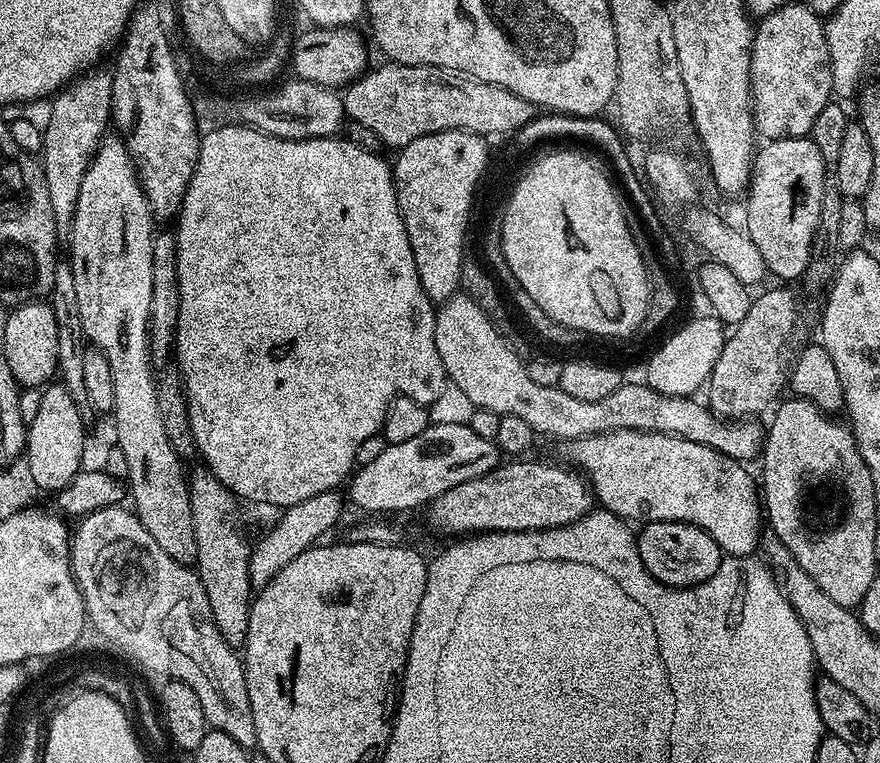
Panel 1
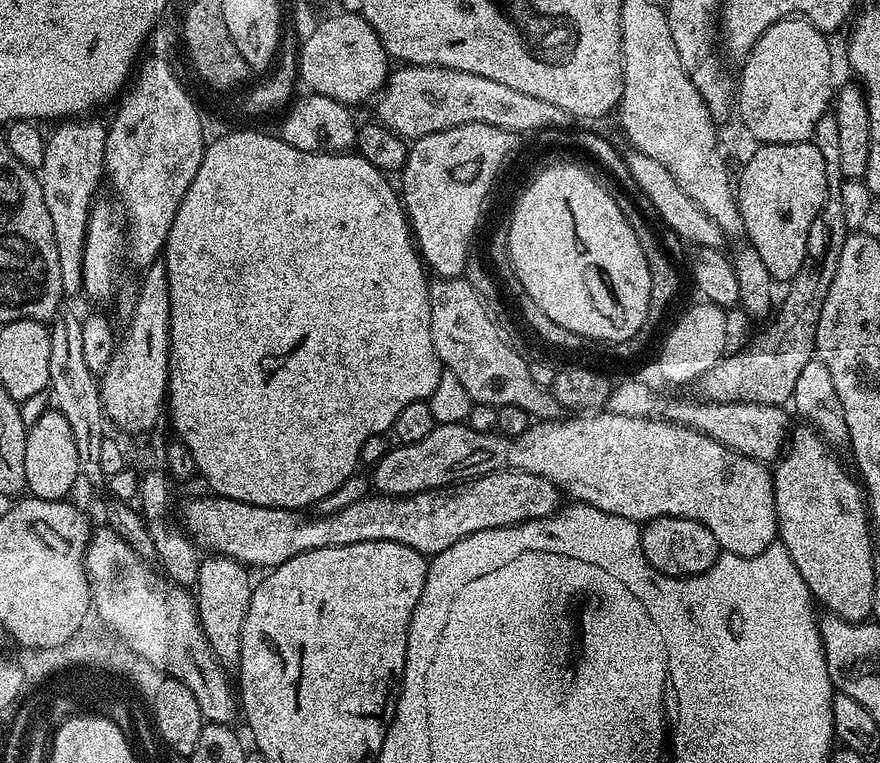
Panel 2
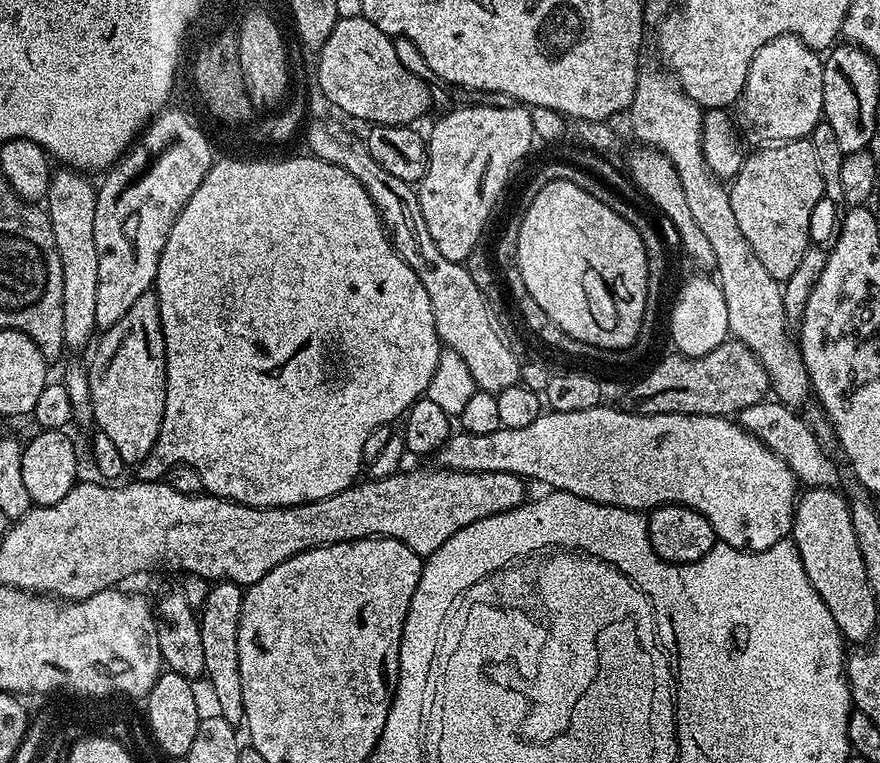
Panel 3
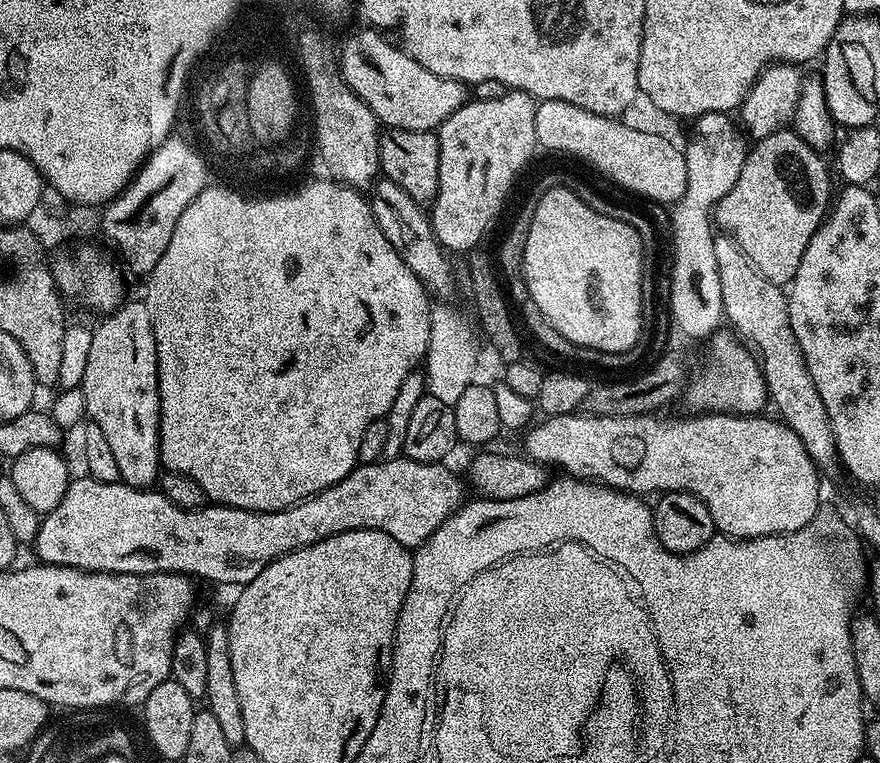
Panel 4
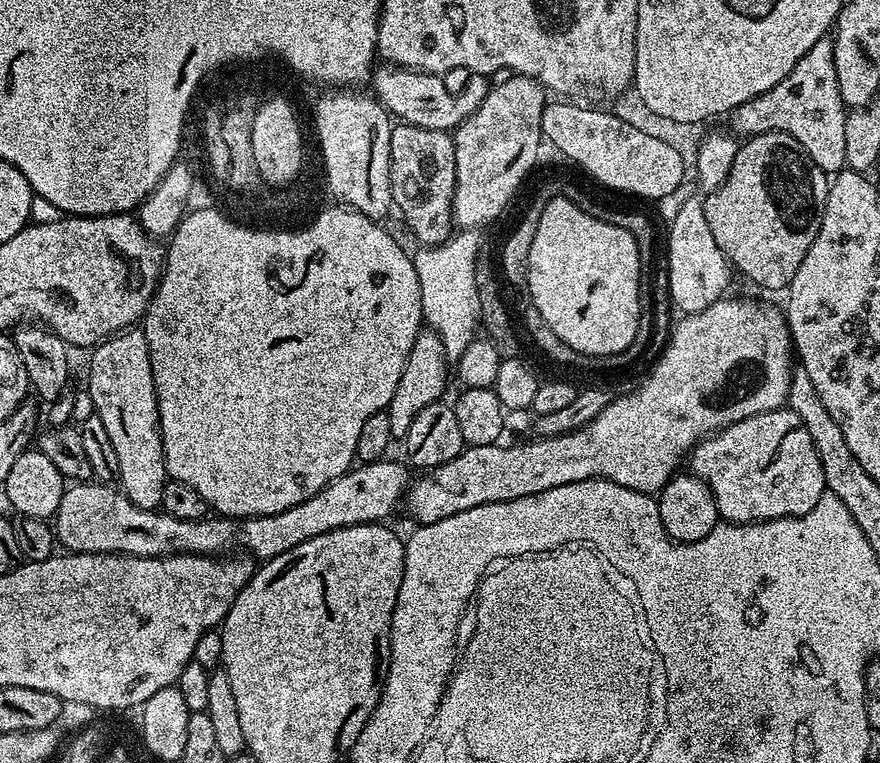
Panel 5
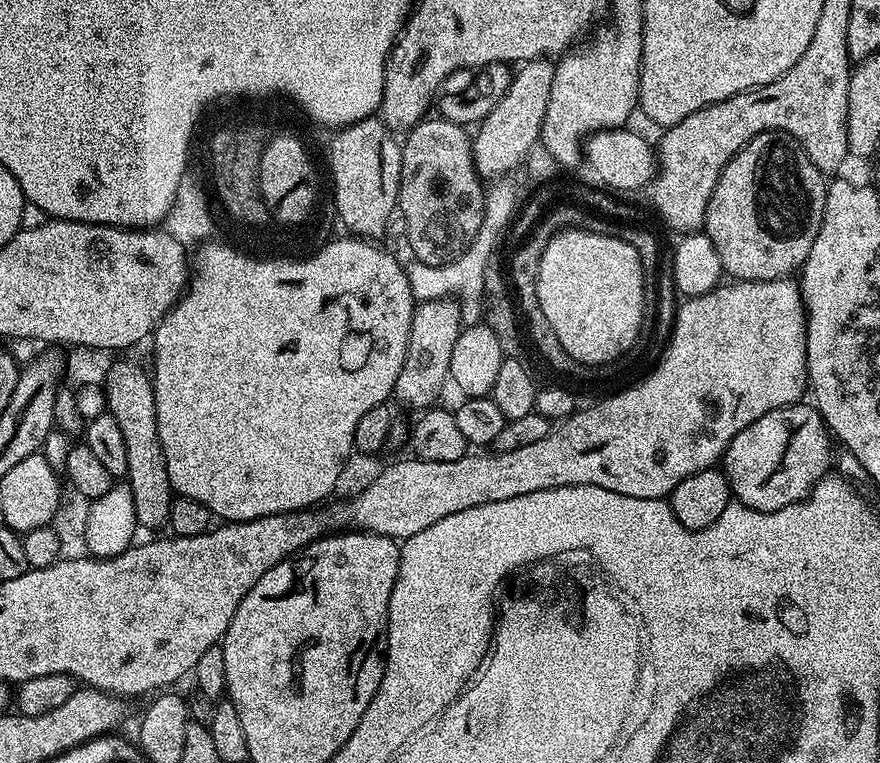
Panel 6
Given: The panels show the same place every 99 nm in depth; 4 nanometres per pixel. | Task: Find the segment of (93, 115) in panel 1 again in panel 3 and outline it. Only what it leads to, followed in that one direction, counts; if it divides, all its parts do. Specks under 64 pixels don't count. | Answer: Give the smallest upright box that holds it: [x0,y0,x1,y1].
[46,166,99,349]

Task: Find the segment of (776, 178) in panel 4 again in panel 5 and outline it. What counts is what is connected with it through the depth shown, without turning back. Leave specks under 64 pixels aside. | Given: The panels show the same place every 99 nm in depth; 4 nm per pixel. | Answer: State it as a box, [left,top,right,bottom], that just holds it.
[703,132,829,292]

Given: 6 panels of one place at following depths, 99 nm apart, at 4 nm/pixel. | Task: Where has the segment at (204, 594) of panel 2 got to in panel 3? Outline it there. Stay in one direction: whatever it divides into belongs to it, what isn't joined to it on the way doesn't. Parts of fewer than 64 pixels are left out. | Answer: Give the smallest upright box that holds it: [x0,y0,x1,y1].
[198,580,244,726]

